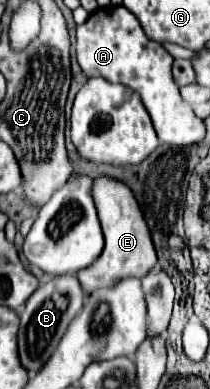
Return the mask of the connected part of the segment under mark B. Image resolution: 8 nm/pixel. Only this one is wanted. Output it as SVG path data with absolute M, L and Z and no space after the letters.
M56 275L48 283L40 285L32 297L24 303L24 311L20 313L20 331L18 331L18 351L20 361L28 371L40 371L44 363L50 359L52 351L58 347L68 323L78 315L84 307L84 291L76 275Z

